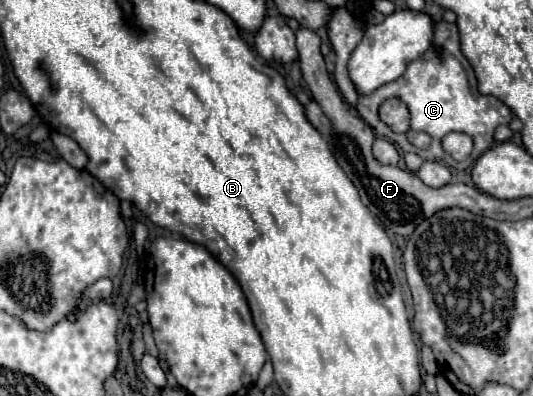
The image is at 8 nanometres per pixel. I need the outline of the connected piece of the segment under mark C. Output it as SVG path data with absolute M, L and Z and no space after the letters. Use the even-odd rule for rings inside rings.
M439 21L433 27L431 57L423 57L423 59L411 61L409 67L407 67L407 71L399 79L395 79L395 81L383 85L383 87L379 87L371 95L361 95L359 97L359 103L357 103L357 111L359 111L361 119L365 123L369 123L369 127L373 127L373 131L377 135L387 137L399 149L413 151L413 153L417 153L425 161L443 161L443 163L447 163L449 167L453 167L457 171L465 171L469 165L473 165L477 161L477 157L485 149L489 149L489 145L493 143L495 129L499 125L509 125L511 119L513 119L511 109L505 103L501 103L497 97L481 95L481 93L473 91L473 87L469 83L469 75L467 75L465 65L467 65L467 61L465 61L465 57L461 53L461 47L459 47L459 31L457 31L457 25ZM389 97L399 97L403 103L407 103L409 113L411 113L411 129L413 131L425 131L425 133L431 135L431 147L429 149L417 149L417 147L409 145L409 141L407 141L405 135L393 133L385 123L379 121L377 109ZM453 131L467 133L473 139L473 143L475 143L471 157L465 159L465 161L461 161L461 163L453 161L441 149L441 139L447 133L453 133Z

